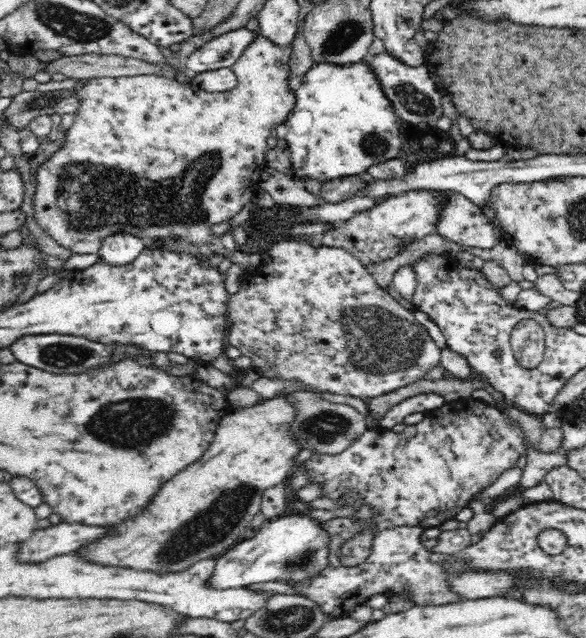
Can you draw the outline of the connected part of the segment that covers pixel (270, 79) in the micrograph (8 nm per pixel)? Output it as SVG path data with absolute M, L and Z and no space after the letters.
M265 36L258 37L247 46L242 56L230 68L237 79L237 86L228 92L209 93L206 90L196 88L194 84L183 85L175 78L167 78L161 75L137 75L121 78L93 78L86 81L76 81L70 78L58 82L53 81L37 86L39 94L53 92L72 92L79 100L80 106L75 112L75 118L59 148L47 157L37 171L34 172L36 193L33 196L34 218L40 226L55 242L71 251L71 254L95 254L102 245L104 238L114 234L127 233L146 241L167 239L183 240L197 247L205 247L215 243L218 238L213 233L212 227L220 222L233 218L245 204L251 202L253 194L260 188L258 175L266 166L267 139L273 135L275 128L281 126L292 114L297 100L295 91L289 88L289 59L292 46L281 48L270 42Z

